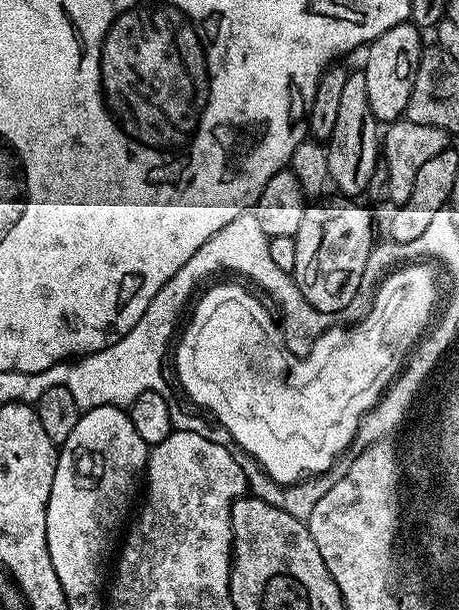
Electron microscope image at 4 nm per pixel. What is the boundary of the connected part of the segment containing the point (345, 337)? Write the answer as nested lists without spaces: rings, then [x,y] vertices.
[[[425,262],[406,263],[380,281],[369,312],[361,320],[352,326],[329,328],[314,342],[309,354],[295,357],[285,348],[278,321],[273,321],[272,314],[247,289],[217,284],[198,302],[181,336],[176,377],[190,400],[206,413],[217,415],[216,423],[222,424],[220,427],[240,451],[252,456],[275,483],[292,485],[310,474],[325,473],[342,455],[340,452],[348,449],[361,416],[376,407],[415,345],[426,335],[436,304],[437,280],[432,270]]]

